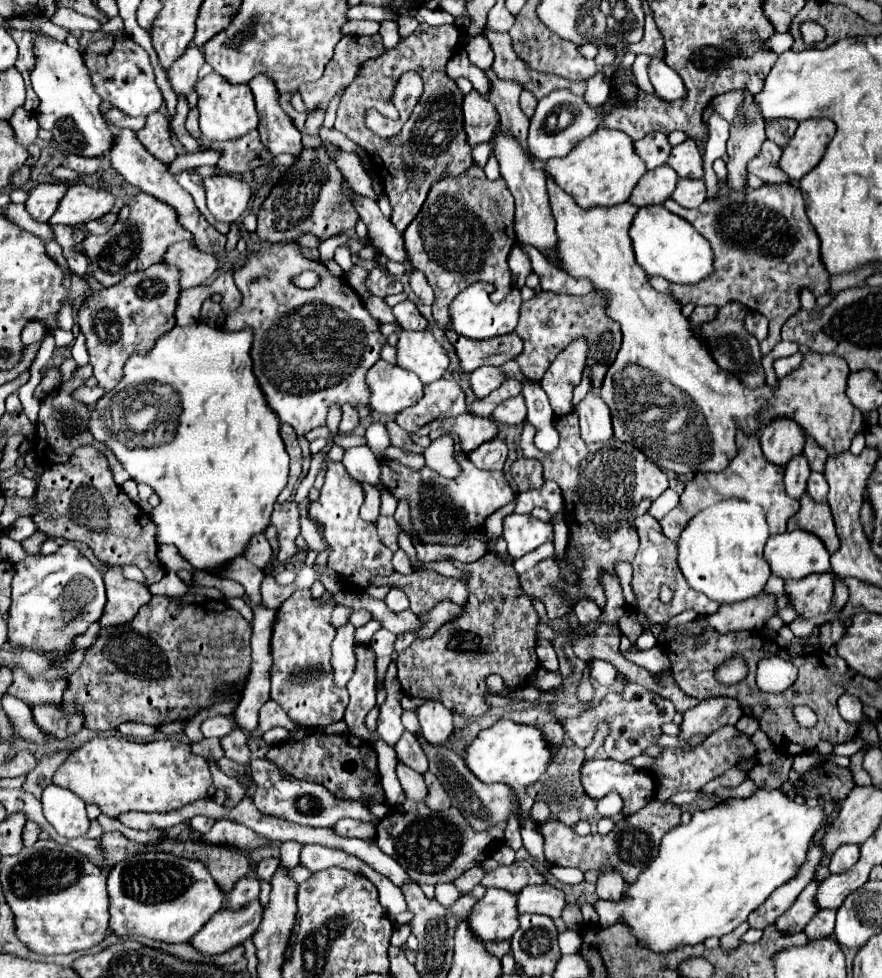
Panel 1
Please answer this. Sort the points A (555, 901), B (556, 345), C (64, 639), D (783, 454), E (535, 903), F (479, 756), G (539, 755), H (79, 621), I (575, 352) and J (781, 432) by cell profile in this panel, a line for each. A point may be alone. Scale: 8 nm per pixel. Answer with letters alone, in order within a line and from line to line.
A E
B
C H
D J
F G
I

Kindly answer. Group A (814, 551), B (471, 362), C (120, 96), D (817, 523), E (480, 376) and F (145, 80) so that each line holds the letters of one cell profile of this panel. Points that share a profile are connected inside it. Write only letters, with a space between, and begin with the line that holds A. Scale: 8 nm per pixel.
A
B
C F
D
E

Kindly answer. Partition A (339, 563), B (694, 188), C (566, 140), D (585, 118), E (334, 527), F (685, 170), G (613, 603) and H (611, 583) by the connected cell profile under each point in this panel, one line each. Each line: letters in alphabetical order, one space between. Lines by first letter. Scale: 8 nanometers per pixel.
A E
B
C D
F
G H

